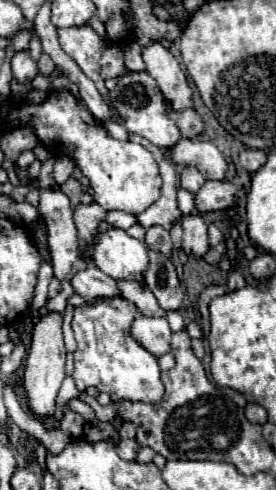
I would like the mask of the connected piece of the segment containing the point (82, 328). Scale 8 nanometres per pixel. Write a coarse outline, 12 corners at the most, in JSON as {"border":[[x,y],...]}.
{"border":[[135,304],[75,308],[73,380],[115,402],[161,402],[157,358],[129,334]]}

